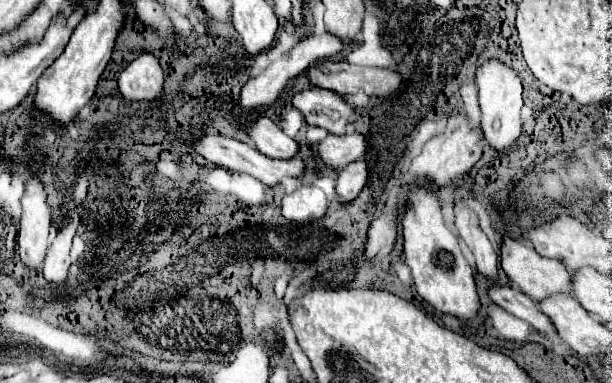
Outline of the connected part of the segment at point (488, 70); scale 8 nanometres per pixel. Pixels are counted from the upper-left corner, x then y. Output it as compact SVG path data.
M486 61L484 65L480 65L476 71L476 79L478 79L478 89L480 89L478 103L482 111L482 129L484 129L486 141L490 143L494 151L504 153L506 149L514 145L514 141L520 137L520 131L522 131L522 121L520 121L522 83L510 67L498 61Z

